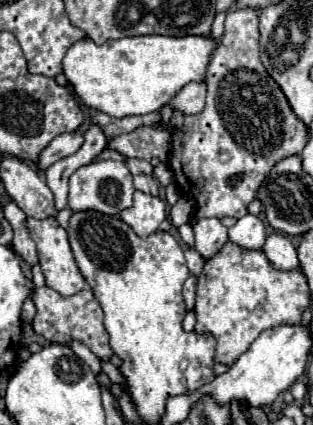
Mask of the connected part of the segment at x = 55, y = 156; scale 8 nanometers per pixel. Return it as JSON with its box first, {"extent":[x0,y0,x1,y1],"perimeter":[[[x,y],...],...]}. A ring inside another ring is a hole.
{"extent":[38,131,84,171],"perimeter":[[[74,131],[74,133],[62,133],[60,137],[56,137],[42,153],[38,159],[38,167],[44,171],[48,169],[52,163],[60,161],[62,157],[68,157],[72,153],[76,153],[80,149],[80,145],[84,143],[84,135]]]}

